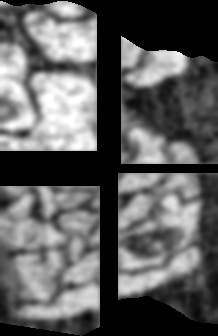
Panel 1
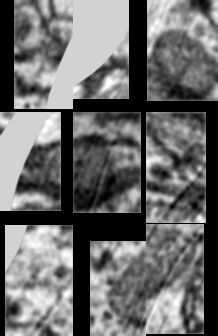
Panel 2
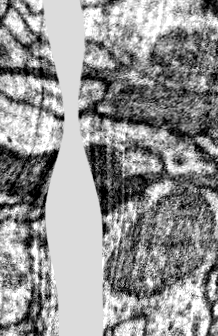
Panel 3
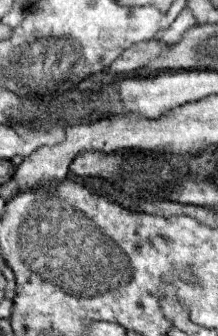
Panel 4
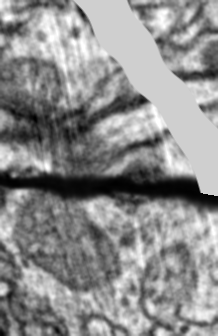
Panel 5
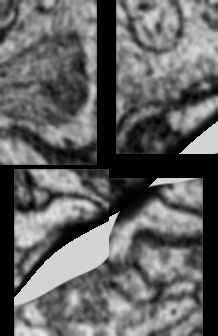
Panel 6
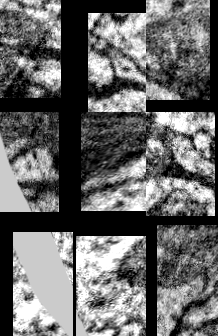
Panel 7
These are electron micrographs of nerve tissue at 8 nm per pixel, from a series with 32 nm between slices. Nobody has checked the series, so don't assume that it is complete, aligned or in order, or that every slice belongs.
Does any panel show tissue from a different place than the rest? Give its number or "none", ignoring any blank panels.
1

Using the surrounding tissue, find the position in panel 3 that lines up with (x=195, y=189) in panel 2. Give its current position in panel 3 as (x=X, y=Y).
(x=207, y=168)

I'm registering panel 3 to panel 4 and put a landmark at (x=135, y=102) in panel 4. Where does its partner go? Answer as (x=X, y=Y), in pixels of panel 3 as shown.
(x=91, y=101)

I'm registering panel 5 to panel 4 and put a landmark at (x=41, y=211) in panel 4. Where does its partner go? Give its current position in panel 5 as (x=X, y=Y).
(x=35, y=199)

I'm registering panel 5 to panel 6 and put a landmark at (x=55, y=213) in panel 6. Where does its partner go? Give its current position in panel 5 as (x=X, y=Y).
(x=27, y=152)

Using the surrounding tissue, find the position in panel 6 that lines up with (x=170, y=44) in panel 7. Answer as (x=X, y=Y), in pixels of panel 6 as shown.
(x=93, y=294)

